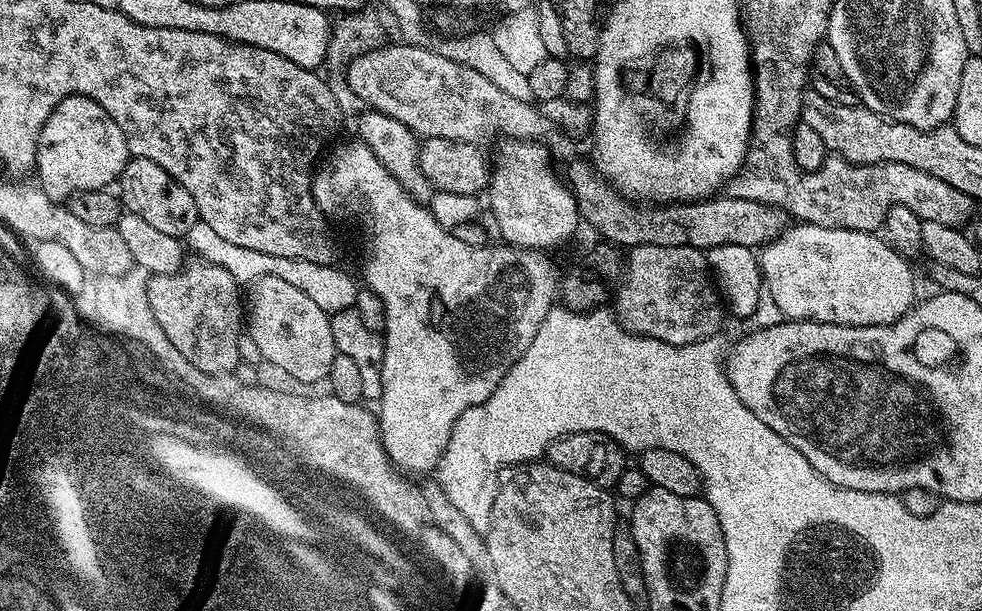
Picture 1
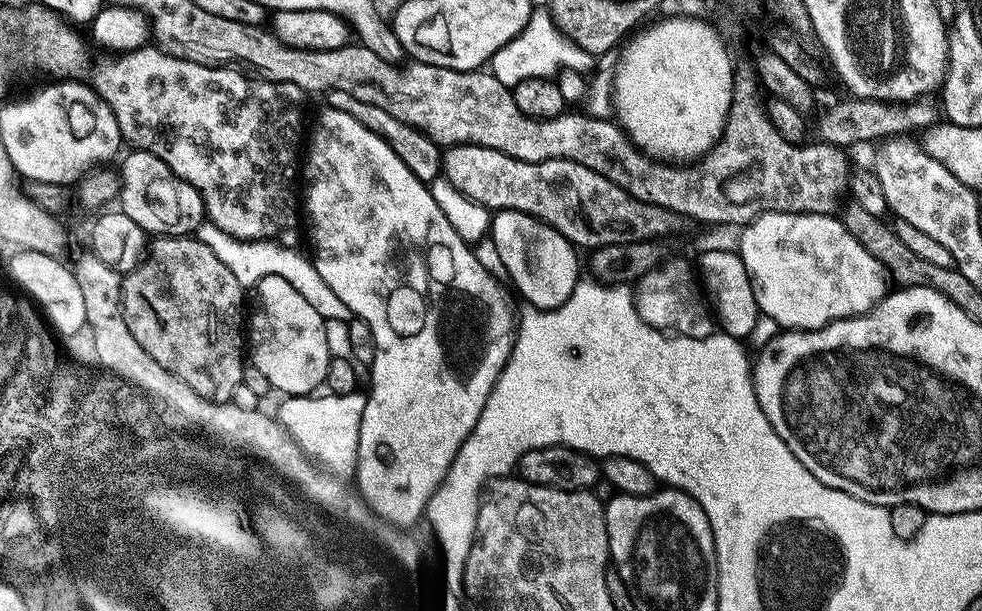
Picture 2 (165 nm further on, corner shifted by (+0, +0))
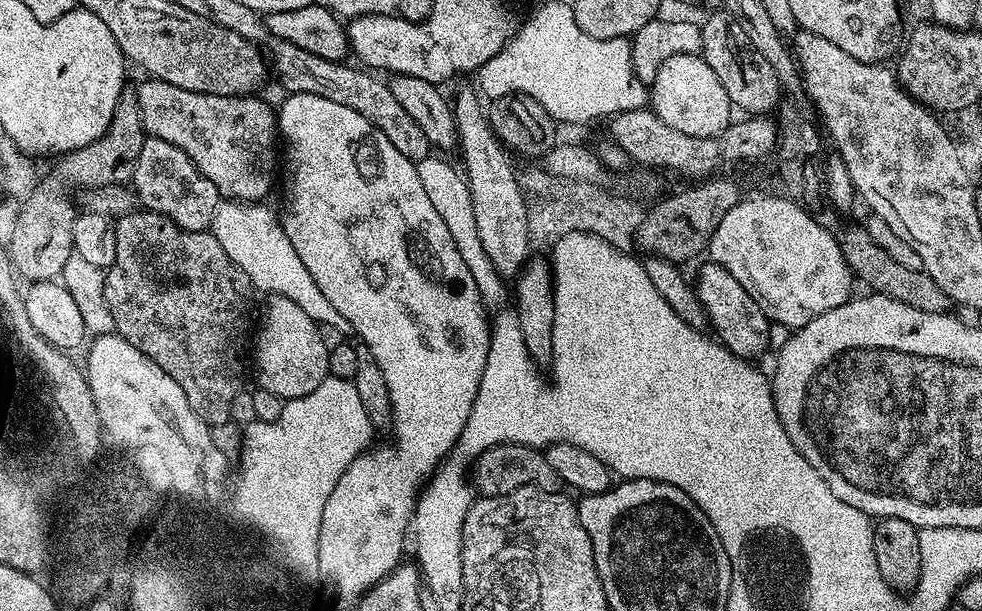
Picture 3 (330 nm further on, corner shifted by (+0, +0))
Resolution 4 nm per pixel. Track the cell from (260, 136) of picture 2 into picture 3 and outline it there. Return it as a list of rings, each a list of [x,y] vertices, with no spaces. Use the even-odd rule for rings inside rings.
[[[144,78],[136,88],[136,97],[145,133],[178,146],[201,174],[214,182],[221,197],[232,202],[269,199],[272,183],[278,180],[278,116],[267,100],[254,94],[215,96],[182,90],[182,86],[155,78]]]

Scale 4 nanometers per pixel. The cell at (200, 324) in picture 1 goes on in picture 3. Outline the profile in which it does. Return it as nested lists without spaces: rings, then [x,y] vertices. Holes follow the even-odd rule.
[[[133,210],[119,217],[116,220],[114,239],[116,239],[114,262],[104,273],[104,289],[106,290],[106,306],[110,306],[115,331],[122,338],[126,338],[126,342],[130,342],[138,350],[142,350],[142,354],[146,354],[154,362],[158,362],[158,366],[162,366],[162,370],[166,374],[174,374],[174,370],[182,370],[182,374],[184,374],[186,370],[190,370],[190,368],[186,368],[182,364],[176,364],[176,360],[172,360],[174,354],[176,354],[174,350],[178,350],[176,346],[198,346],[198,350],[202,350],[202,360],[206,360],[208,368],[212,368],[212,370],[208,370],[208,372],[212,372],[210,382],[206,382],[206,388],[202,386],[202,410],[198,410],[198,418],[202,418],[210,426],[227,425],[232,420],[232,403],[236,397],[237,376],[240,376],[240,360],[238,357],[241,356],[242,338],[245,334],[245,327],[250,323],[248,315],[252,312],[254,289],[250,278],[246,278],[244,269],[236,265],[236,261],[230,258],[230,254],[226,254],[226,250],[222,250],[222,242],[218,242],[218,238],[212,235],[211,231],[195,232],[194,230],[186,230],[174,223],[170,218],[166,218],[157,212]]]

